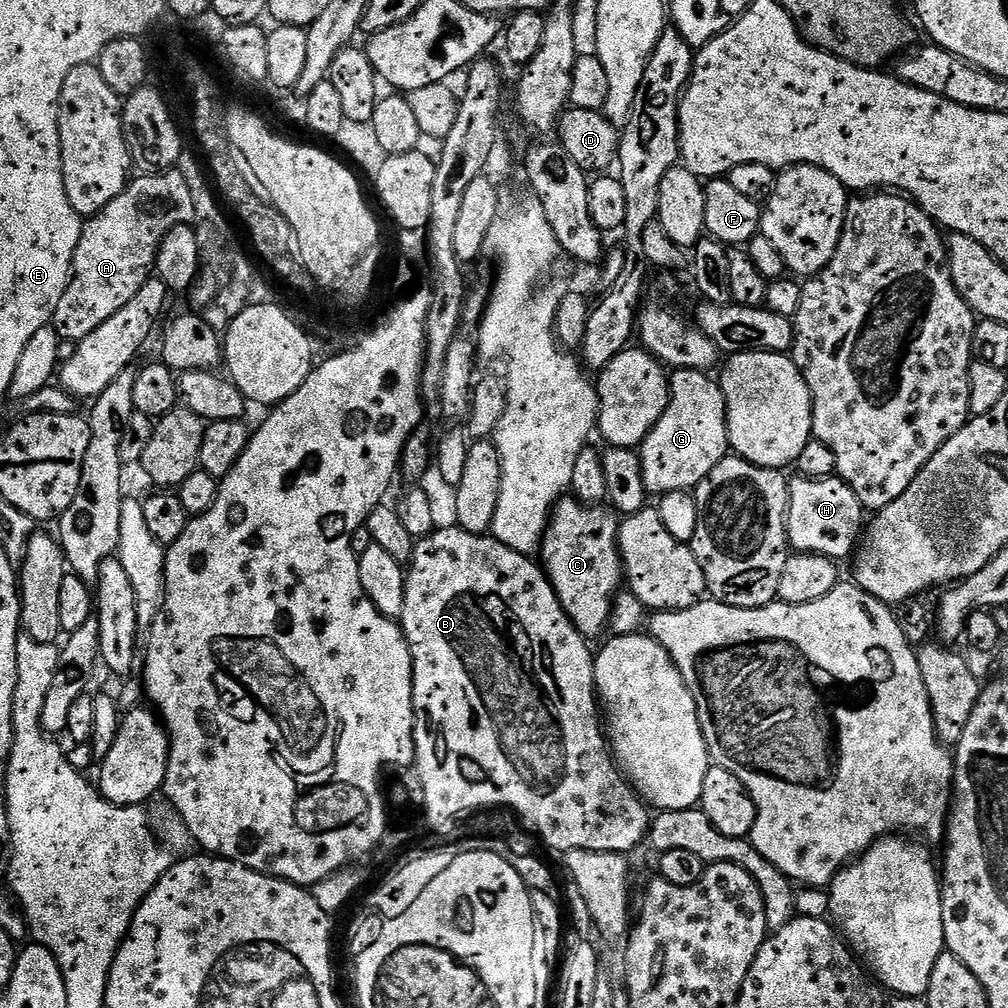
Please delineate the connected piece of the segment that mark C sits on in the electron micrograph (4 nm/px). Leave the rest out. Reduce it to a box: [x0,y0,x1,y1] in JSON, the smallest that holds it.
[538,498,626,638]

